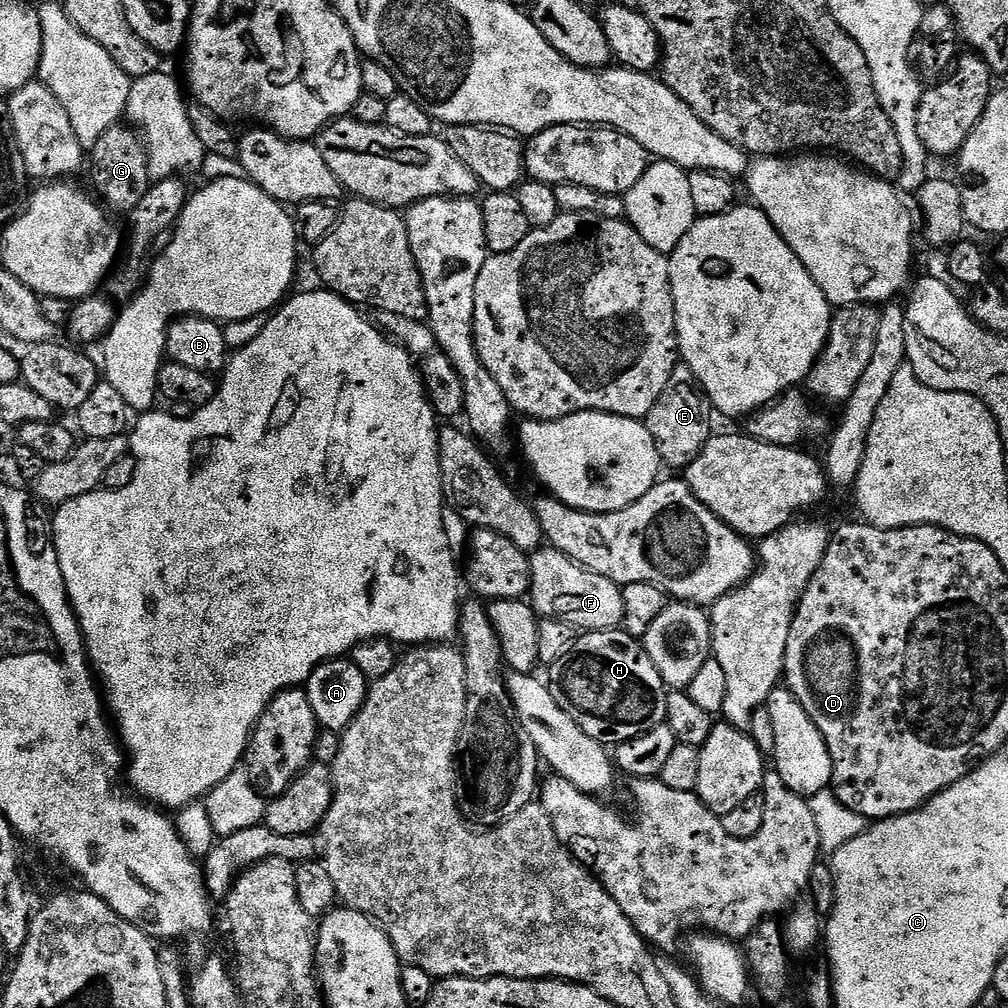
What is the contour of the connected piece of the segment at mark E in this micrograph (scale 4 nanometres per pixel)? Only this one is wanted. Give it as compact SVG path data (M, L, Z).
M669 383L668 388L654 402L654 410L643 419L643 423L650 430L650 438L654 438L654 446L658 450L663 467L680 468L686 470L702 454L706 442L714 434L712 416L714 409L708 397L695 383Z

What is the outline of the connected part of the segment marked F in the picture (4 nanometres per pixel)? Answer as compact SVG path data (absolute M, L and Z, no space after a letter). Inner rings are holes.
M551 546L541 547L539 552L531 553L532 585L530 603L541 617L550 620L561 620L572 624L575 628L590 632L606 632L616 630L624 623L623 594L621 585L615 584L602 574L594 574L589 568L575 564L566 554L562 554Z

